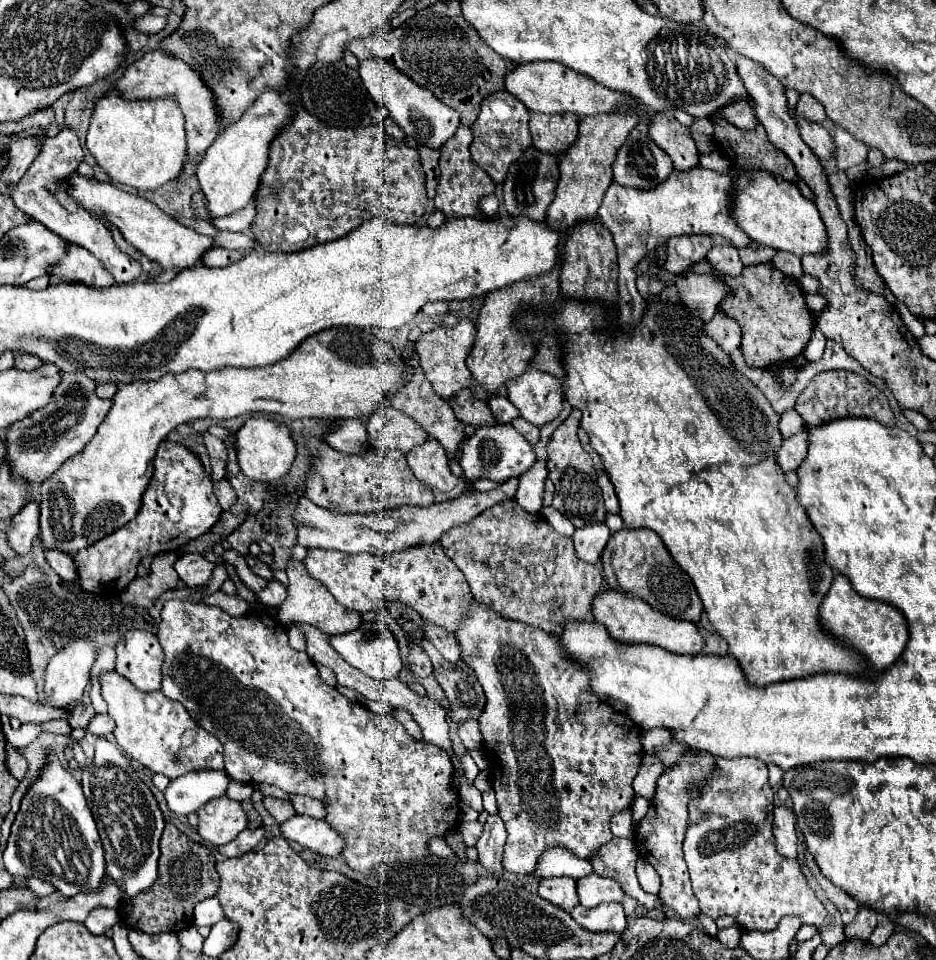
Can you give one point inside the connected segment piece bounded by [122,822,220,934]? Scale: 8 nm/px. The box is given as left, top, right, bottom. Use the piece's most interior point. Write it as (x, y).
(187, 875)

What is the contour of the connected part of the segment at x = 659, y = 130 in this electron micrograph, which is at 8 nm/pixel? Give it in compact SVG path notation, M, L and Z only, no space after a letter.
M654 112L650 116L648 134L650 138L672 158L674 170L686 170L698 164L698 150L692 134L682 126L672 112Z

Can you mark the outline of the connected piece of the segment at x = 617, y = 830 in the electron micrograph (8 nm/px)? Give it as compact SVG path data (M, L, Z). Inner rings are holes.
M624 810L620 814L616 814L612 818L612 834L614 836L632 836L632 830L630 830L630 820L632 820L632 812L630 810Z

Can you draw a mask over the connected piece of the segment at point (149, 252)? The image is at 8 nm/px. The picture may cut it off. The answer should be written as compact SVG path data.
M72 174L68 180L68 194L80 202L84 208L88 208L88 212L92 212L92 216L106 216L106 220L110 220L112 224L116 224L116 228L120 228L122 236L134 246L138 248L146 258L150 258L152 262L160 264L162 270L182 270L182 268L190 268L190 266L198 266L202 256L214 248L213 239L192 232L190 228L178 224L174 218L170 218L166 212L162 212L158 206L154 206L152 202L148 202L142 196L134 196L128 194L124 190L114 188L112 184L106 182L98 182L98 180L88 180L84 176Z

